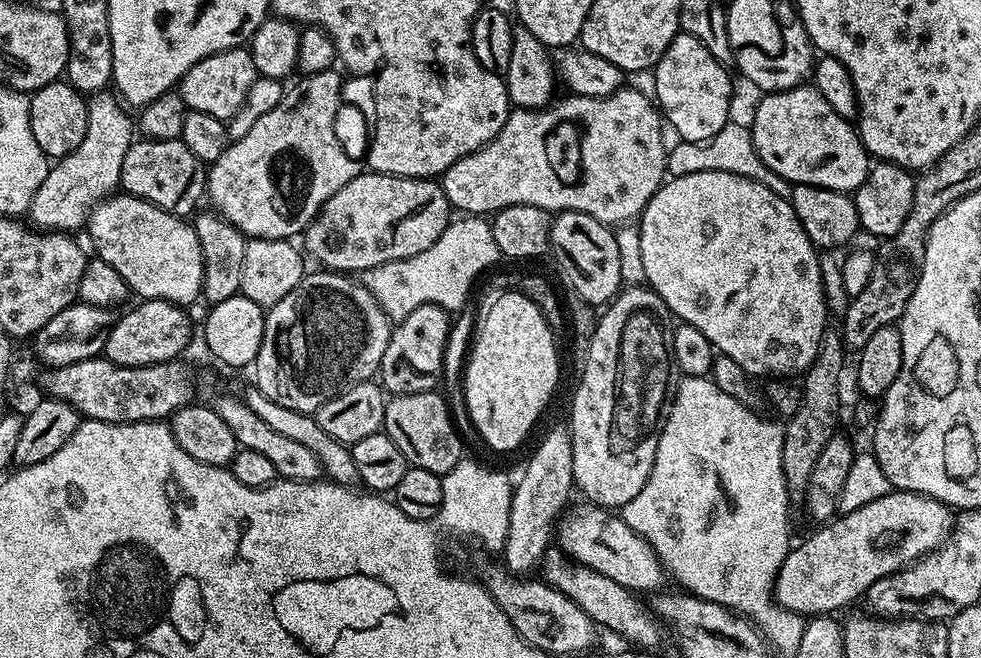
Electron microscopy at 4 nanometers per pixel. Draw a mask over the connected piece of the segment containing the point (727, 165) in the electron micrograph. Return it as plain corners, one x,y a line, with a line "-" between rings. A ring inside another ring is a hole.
730,120
710,140
703,140
702,143
692,143
689,140
677,141
669,149
667,160
667,173
673,177
682,177
686,174
706,172
706,171
721,171
736,173
742,177
748,177
751,180
762,182
763,185
780,197
791,199
792,184
788,180
782,178
781,175
774,174
765,163
758,158
757,151
754,150
752,131
744,123
744,125

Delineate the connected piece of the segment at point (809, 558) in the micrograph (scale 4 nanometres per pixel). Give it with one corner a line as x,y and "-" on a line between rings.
888,492
882,498
874,498
874,502
867,506
858,506
858,510
837,515
817,527
820,529
813,536
806,537
797,548
795,545
778,570
774,595
785,608
805,618
839,613
839,608
854,603
859,596
861,599
878,578
900,572
943,544
953,523
953,509
934,498
917,492

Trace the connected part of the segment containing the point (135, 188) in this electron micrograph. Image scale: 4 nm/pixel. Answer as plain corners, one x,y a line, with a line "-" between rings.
137,139
126,150
126,159
122,162
120,188
127,195
137,196
175,216
191,217
201,207
200,199
206,196
206,166
183,142
154,142

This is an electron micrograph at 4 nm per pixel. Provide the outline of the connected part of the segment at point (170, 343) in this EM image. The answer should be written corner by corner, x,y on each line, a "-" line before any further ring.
143,299
138,303
140,304
124,316
119,315
113,323
104,346
105,359
116,365
131,368
171,363
179,359
179,355
187,348
192,334
190,320
184,314
185,309
164,299

